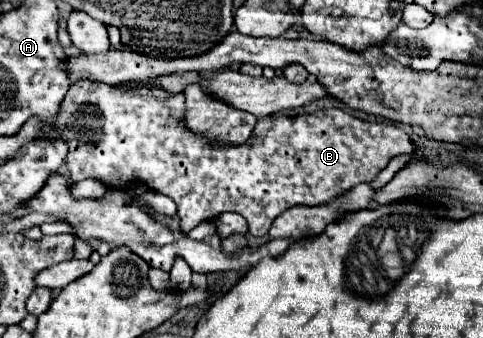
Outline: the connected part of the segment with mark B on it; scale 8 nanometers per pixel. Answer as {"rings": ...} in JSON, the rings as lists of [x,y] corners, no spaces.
{"rings":[[[79,81],[77,85],[71,85],[71,89],[67,91],[65,95],[65,101],[61,103],[61,113],[59,113],[59,129],[63,133],[63,137],[69,141],[69,153],[67,153],[67,167],[69,167],[69,179],[73,183],[77,181],[83,181],[83,179],[97,179],[101,183],[105,183],[107,187],[117,187],[117,189],[125,189],[133,183],[139,181],[139,185],[147,187],[147,189],[153,189],[157,193],[163,193],[167,197],[171,197],[177,205],[177,215],[181,219],[181,231],[191,231],[195,225],[199,225],[201,221],[213,221],[217,219],[221,213],[239,213],[247,219],[247,225],[249,225],[249,233],[255,235],[255,237],[263,237],[267,235],[273,219],[277,215],[281,215],[283,211],[295,207],[295,205],[307,205],[307,207],[315,207],[315,205],[327,205],[331,201],[335,201],[339,195],[343,195],[345,191],[353,189],[355,185],[359,183],[371,183],[377,173],[381,169],[387,167],[387,163],[395,157],[395,155],[411,155],[415,151],[409,135],[401,129],[401,127],[395,127],[395,125],[387,125],[387,123],[369,123],[369,121],[361,121],[361,119],[355,119],[351,117],[349,113],[341,111],[341,109],[327,109],[327,111],[317,111],[313,115],[299,115],[299,117],[293,117],[293,119],[277,119],[275,123],[275,117],[267,117],[267,119],[261,119],[261,135],[259,131],[253,133],[253,141],[249,141],[251,145],[247,147],[247,143],[243,145],[235,145],[235,147],[229,147],[229,145],[213,145],[209,141],[203,141],[201,135],[193,135],[185,129],[183,125],[183,103],[185,97],[183,93],[179,93],[179,97],[165,97],[165,93],[161,93],[159,89],[117,89],[113,85],[105,85],[105,83],[97,83],[93,85],[91,81]]]}

